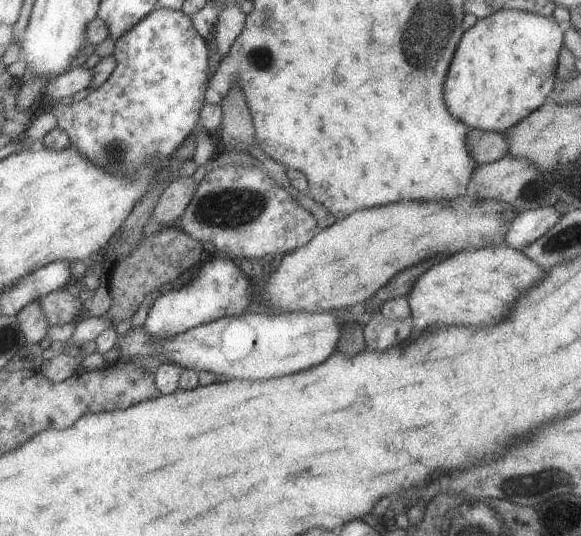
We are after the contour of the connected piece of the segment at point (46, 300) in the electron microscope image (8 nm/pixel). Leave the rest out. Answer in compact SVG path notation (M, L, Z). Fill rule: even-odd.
M63 288L45 295L40 303L50 321L50 326L80 321L88 314L86 301L80 302L79 297L70 295Z

